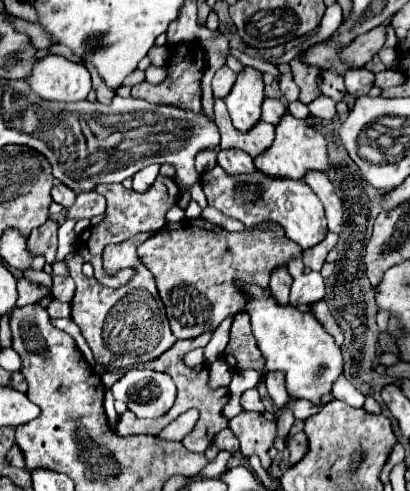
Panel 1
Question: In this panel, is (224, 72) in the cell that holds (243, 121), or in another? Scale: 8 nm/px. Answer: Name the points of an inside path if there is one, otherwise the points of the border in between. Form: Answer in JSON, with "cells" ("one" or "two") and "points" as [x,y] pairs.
{"cells":"two","points":[[224,98],[231,92],[231,89],[235,84],[237,74]]}

